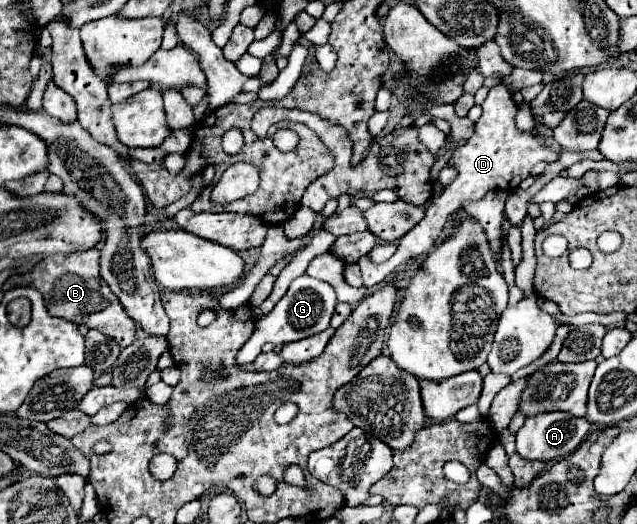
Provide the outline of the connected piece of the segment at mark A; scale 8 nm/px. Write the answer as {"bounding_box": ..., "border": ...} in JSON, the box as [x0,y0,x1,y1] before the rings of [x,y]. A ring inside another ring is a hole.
{"bounding_box":[516,413,592,461],"border":[[[560,413],[536,415],[532,419],[526,419],[522,429],[516,433],[516,453],[528,461],[552,461],[558,457],[566,457],[576,447],[580,447],[590,427],[592,425],[586,419],[572,417],[572,415],[560,415]]]}

